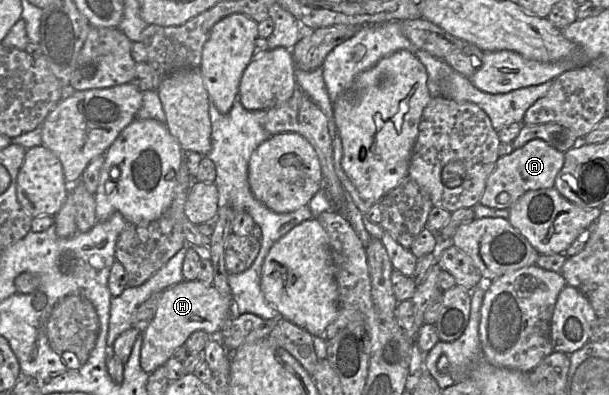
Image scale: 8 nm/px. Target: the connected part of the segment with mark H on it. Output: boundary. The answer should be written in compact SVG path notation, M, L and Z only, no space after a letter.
M198 280L182 281L163 290L153 319L142 332L140 366L143 371L150 374L164 365L194 331L202 330L208 335L220 331L224 320L231 315L231 305L213 285Z

